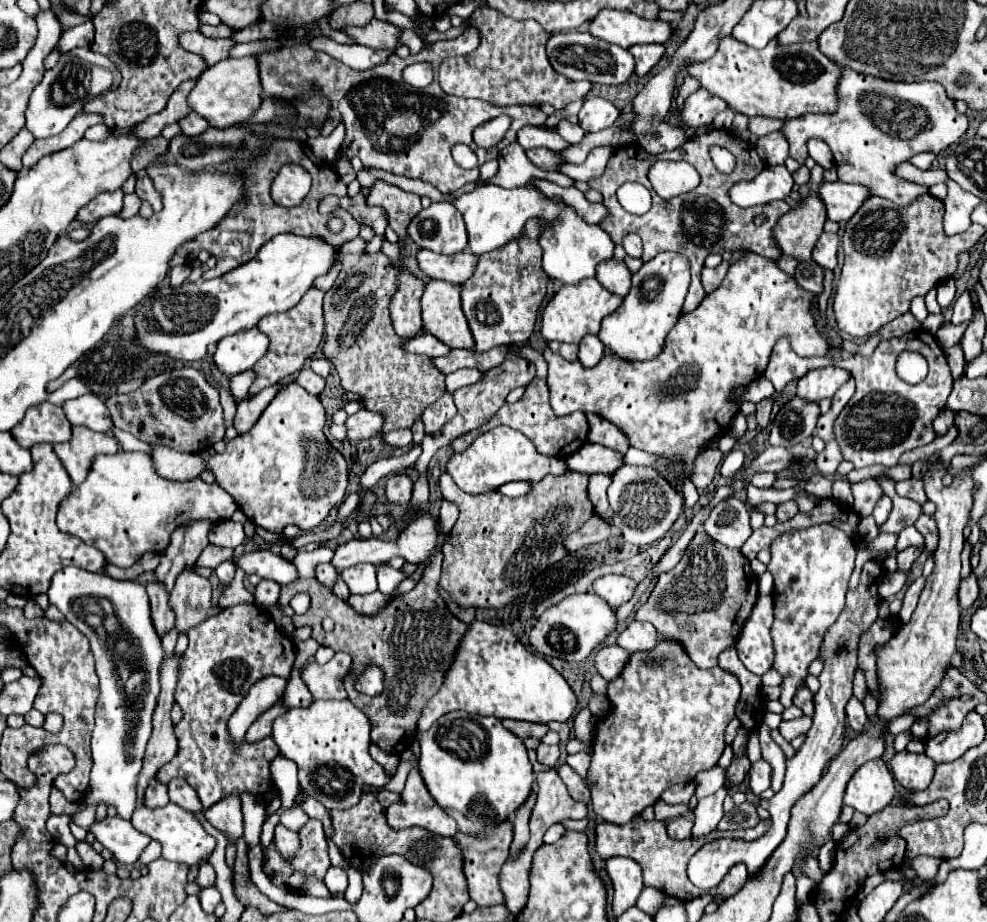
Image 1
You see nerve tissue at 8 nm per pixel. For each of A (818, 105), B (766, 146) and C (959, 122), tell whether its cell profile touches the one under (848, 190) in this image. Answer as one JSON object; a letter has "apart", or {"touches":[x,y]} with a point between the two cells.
{"A":"apart","B":"apart","C":{"touches":[857,183]}}

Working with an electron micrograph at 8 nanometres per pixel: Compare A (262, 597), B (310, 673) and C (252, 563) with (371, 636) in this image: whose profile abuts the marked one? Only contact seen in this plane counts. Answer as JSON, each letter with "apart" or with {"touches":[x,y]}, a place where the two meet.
{"A":{"touches":[279,594]},"B":{"touches":[349,672]},"C":{"touches":[290,583]}}

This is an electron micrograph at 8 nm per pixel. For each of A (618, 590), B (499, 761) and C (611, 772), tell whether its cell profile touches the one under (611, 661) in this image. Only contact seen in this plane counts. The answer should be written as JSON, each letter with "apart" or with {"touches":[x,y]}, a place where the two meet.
{"A":"apart","B":"apart","C":{"touches":[622,670]}}

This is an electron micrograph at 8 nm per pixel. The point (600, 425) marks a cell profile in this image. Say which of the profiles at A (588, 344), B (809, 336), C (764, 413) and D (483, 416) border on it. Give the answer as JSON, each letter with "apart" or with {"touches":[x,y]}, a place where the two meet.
{"A":"apart","B":{"touches":[612,424]},"C":"apart","D":"apart"}

